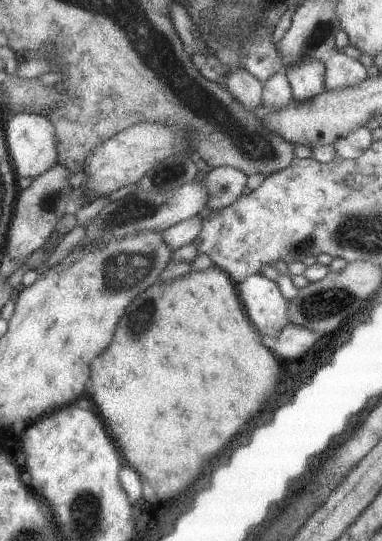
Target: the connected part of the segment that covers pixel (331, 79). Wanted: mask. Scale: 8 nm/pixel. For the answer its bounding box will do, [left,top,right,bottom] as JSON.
[323,51,365,90]

